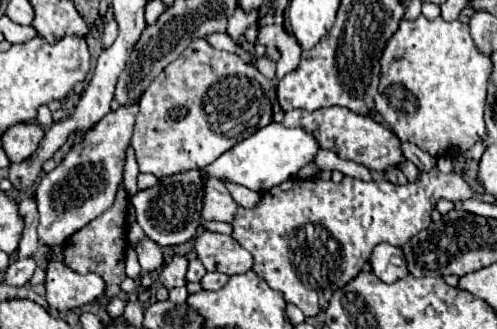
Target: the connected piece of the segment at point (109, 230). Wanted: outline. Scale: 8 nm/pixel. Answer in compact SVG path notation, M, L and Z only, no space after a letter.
M120 185L120 193L116 195L116 205L90 221L80 233L74 233L64 245L64 259L70 269L76 273L98 273L106 281L106 295L116 297L120 295L120 283L126 277L124 273L124 245L126 245L126 211L128 211L128 195Z

